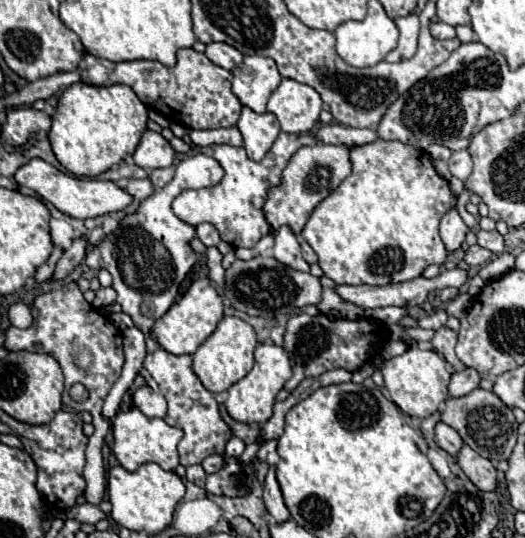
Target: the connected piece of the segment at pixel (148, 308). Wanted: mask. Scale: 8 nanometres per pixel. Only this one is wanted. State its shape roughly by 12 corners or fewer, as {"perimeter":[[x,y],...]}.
{"perimeter":[[198,154],[86,254],[144,334],[198,260],[172,212],[222,166]]}

